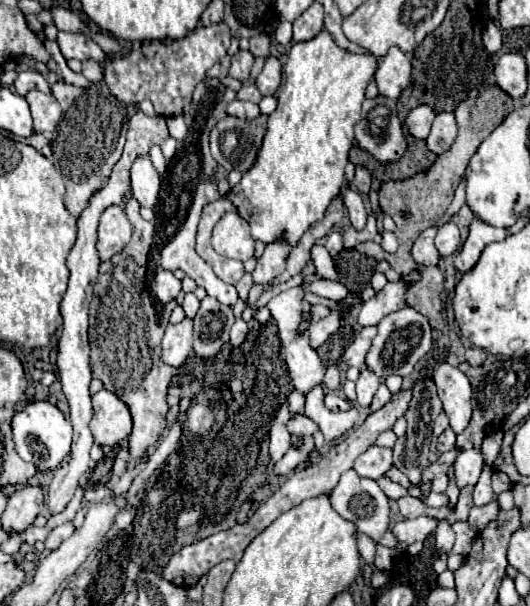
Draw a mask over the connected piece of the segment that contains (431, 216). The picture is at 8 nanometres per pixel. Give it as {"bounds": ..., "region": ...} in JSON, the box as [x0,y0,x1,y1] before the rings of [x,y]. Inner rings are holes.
{"bounds":[356,86,514,274],"region":[[[490,86],[486,90],[482,90],[476,98],[466,98],[464,102],[460,102],[454,110],[456,122],[458,122],[458,138],[452,144],[452,148],[448,152],[444,152],[442,156],[436,158],[436,162],[424,170],[418,172],[406,180],[388,180],[382,182],[380,190],[378,190],[378,200],[380,200],[380,208],[384,210],[384,214],[388,214],[394,222],[396,222],[396,236],[398,236],[398,250],[394,254],[388,254],[386,250],[382,250],[380,244],[376,242],[362,242],[356,246],[358,252],[372,256],[376,260],[386,260],[396,272],[406,274],[412,272],[416,268],[416,262],[410,254],[414,240],[418,238],[418,234],[430,226],[434,226],[442,214],[446,212],[446,208],[450,206],[452,198],[454,198],[454,190],[460,184],[460,178],[464,176],[468,162],[472,158],[472,154],[478,150],[480,142],[514,110],[514,100],[500,88],[500,86]]]}

